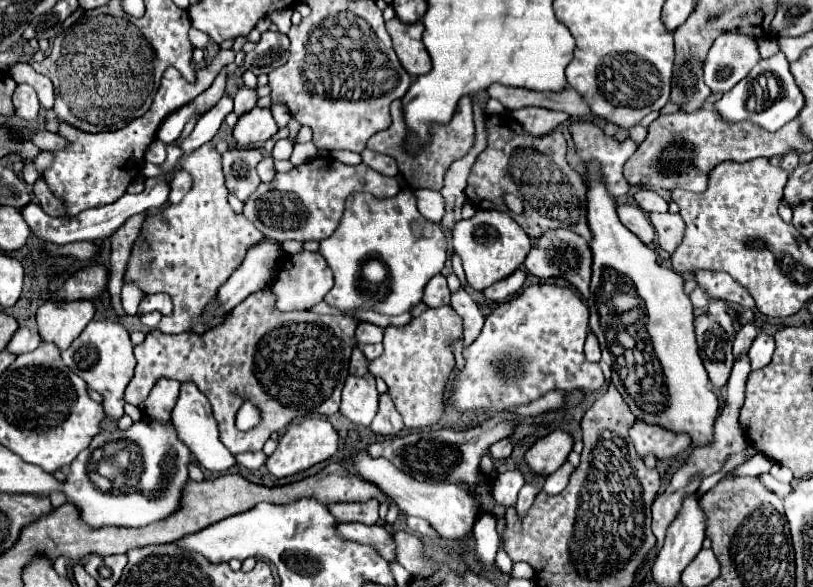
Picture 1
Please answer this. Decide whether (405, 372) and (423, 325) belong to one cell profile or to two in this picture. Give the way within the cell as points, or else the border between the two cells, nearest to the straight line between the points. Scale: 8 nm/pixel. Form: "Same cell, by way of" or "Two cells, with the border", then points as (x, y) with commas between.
Same cell, by way of (427, 348)

